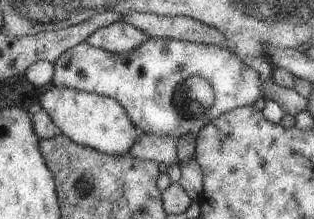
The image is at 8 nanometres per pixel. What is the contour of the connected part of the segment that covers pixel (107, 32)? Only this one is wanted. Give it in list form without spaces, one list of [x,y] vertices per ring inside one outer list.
[[[118,21],[98,28],[85,41],[86,44],[105,51],[128,54],[143,46],[148,38],[143,30]]]

